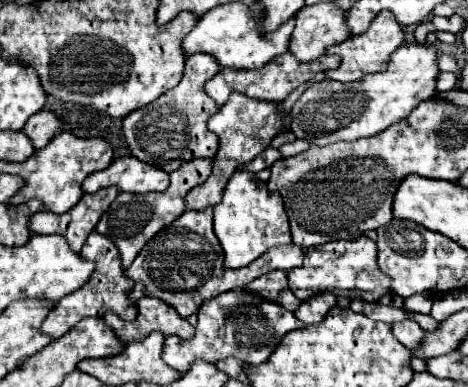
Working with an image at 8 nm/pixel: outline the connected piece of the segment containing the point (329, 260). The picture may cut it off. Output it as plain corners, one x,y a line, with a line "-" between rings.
359,236
355,240
335,240
307,250
303,266
287,270
287,278
289,290
299,300
307,300
309,296
327,290
343,296
351,296
351,292
357,292
361,300
377,302
383,294
389,292
391,286
389,278
377,266
377,246
367,236

